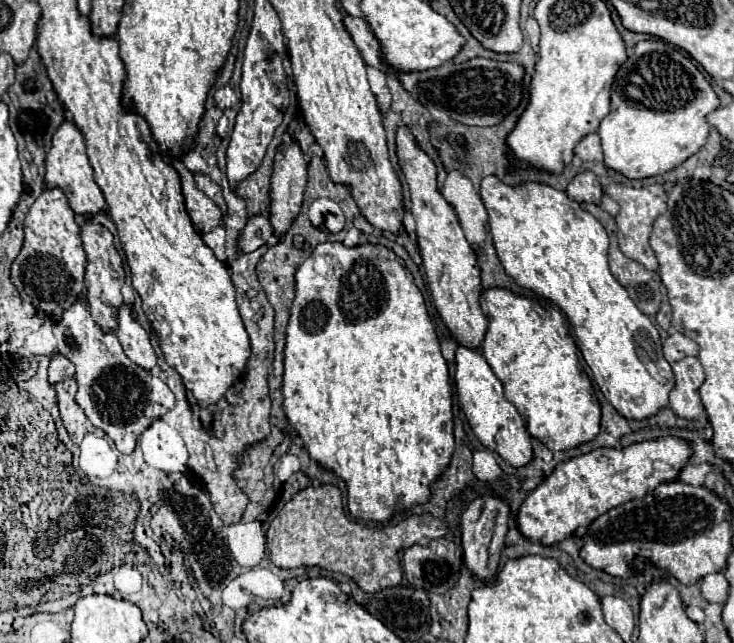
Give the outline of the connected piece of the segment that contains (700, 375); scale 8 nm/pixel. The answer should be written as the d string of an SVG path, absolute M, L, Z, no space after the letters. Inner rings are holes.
M687 356L675 362L673 372L675 372L677 384L669 396L669 408L685 420L699 420L705 414L705 408L699 398L699 386L705 380L705 370L699 358Z

